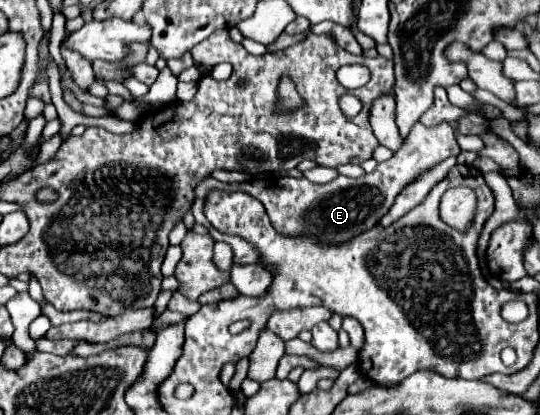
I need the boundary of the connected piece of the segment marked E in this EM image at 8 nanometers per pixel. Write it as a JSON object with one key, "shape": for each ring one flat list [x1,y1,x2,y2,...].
{"shape":[[447,121,435,125,435,127,425,127,423,123,415,123,407,141,403,147,393,153,393,157,385,163,379,163,373,173,367,173,361,179,349,179,339,175,331,183,317,185,307,181,305,177,301,179,291,179,291,177,263,177,263,179,251,179,243,183,221,183,213,177,205,177,201,185,195,187,195,201,193,201,193,215,195,221,201,223,213,241,225,241,233,249,233,263,237,265,249,265,257,263,257,249,251,249,247,241,241,241,239,237,225,237,217,233,205,219,201,205,203,197,207,195,209,189,229,189,229,191,247,191,255,199,259,199,271,219,271,225,285,233,285,235,297,235,299,231,313,233,317,239,323,241,347,241,349,237,355,237,357,233,363,233,365,229,371,229,379,219,383,217,385,211,389,211,389,205,393,205,393,199,397,193,417,177,417,173,423,173,425,169,431,169,433,165,441,163,445,157,459,155,459,145,455,141,455,127]]}

